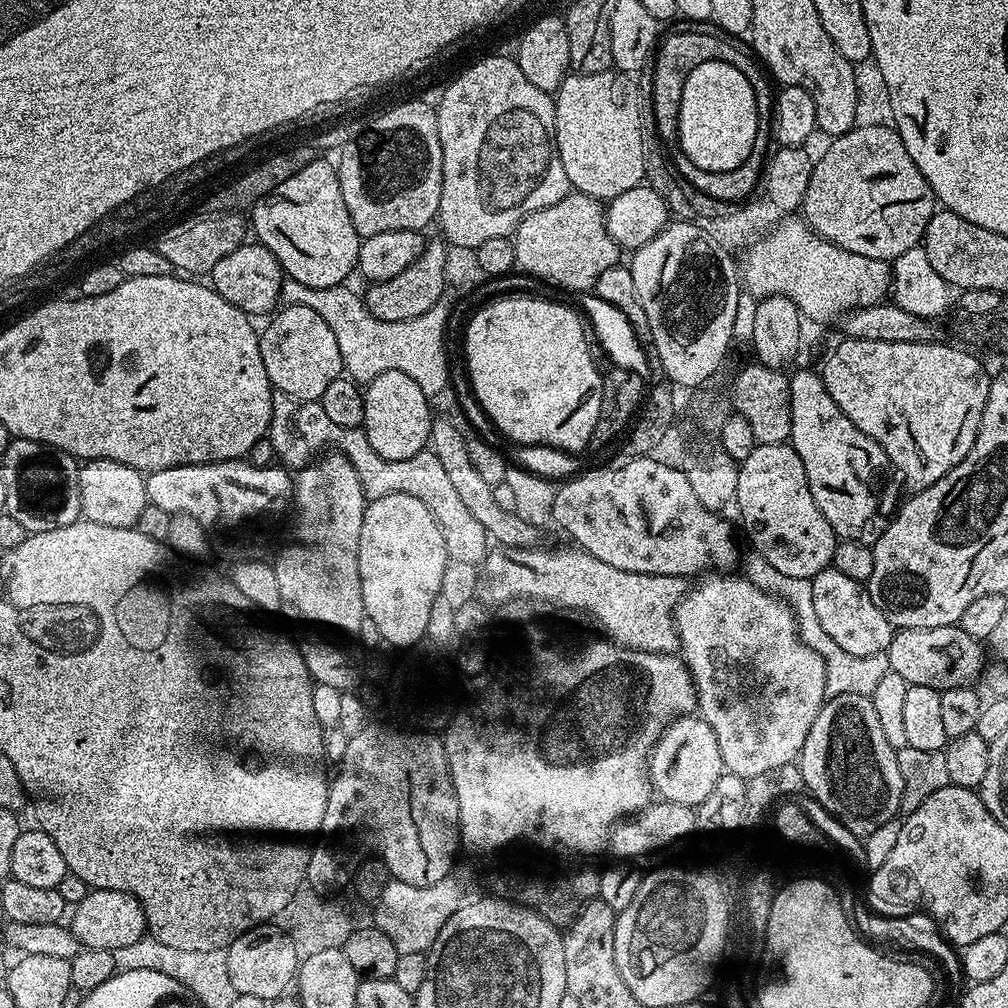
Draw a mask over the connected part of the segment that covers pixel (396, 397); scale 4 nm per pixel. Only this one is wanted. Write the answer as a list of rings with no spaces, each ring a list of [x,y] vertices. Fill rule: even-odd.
[[[386,370],[386,374],[378,374],[378,378],[367,381],[363,389],[364,422],[362,429],[369,439],[370,446],[382,454],[387,460],[414,458],[414,454],[425,451],[429,447],[432,435],[434,413],[430,405],[430,397],[410,378],[410,374],[402,374],[402,370]]]

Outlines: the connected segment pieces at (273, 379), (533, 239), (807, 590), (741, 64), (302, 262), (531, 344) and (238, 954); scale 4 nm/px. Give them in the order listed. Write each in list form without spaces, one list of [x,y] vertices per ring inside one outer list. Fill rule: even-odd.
[[[289,304],[281,307],[268,322],[259,333],[260,353],[273,389],[293,400],[319,401],[322,394],[326,394],[326,386],[341,379],[344,372],[342,350],[338,350],[334,330],[330,330],[330,326],[326,326],[325,320],[315,310],[310,310],[310,306]]]
[[[577,191],[564,196],[554,206],[530,214],[516,227],[511,237],[516,255],[516,268],[537,281],[549,280],[560,288],[573,288],[578,292],[577,294],[584,294],[595,289],[596,280],[602,272],[617,267],[621,263],[622,249],[609,234],[605,217],[606,208],[601,201]]]
[[[750,548],[745,551],[742,558],[742,572],[746,580],[763,592],[769,592],[773,596],[783,600],[792,613],[795,614],[799,636],[804,644],[818,654],[827,667],[827,697],[841,696],[841,694],[862,694],[871,696],[874,689],[882,682],[882,678],[891,671],[887,653],[880,652],[878,655],[858,656],[849,654],[839,646],[838,642],[822,627],[822,622],[815,613],[813,582],[812,579],[792,578],[788,574],[781,574],[762,554],[756,549]]]
[[[715,31],[712,32],[680,32],[677,36],[666,37],[667,35],[665,35],[659,41],[654,53],[654,67],[652,69],[653,94],[651,109],[652,118],[657,122],[657,132],[664,142],[675,141],[679,137],[682,86],[686,82],[688,72],[694,70],[694,66],[698,66],[702,62],[710,62],[711,60],[734,61],[736,68],[742,70],[748,81],[751,82],[752,89],[756,92],[757,101],[765,102],[764,100],[771,101],[773,99],[774,87],[772,88],[773,81],[770,79],[769,73],[762,70],[761,65],[751,55],[736,58],[735,56],[740,52],[739,46],[736,45],[739,43],[725,38]]]
[[[315,158],[303,166],[290,178],[286,178],[272,193],[258,201],[250,212],[250,228],[255,239],[264,245],[274,258],[278,258],[284,275],[289,280],[302,282],[302,286],[315,288],[338,288],[351,272],[357,271],[356,259],[360,253],[362,237],[354,230],[354,222],[350,218],[350,210],[346,210],[346,202],[342,198],[340,177],[337,169],[332,168],[321,158]]]
[[[508,294],[503,298],[493,299],[485,303],[485,308],[480,308],[472,316],[472,321],[467,321],[463,329],[464,352],[468,355],[468,366],[466,373],[471,381],[473,395],[478,403],[484,407],[486,414],[492,419],[504,438],[513,440],[512,444],[536,445],[538,447],[556,448],[558,451],[580,454],[588,448],[590,438],[596,429],[596,423],[604,410],[604,385],[602,383],[602,372],[596,369],[596,360],[592,357],[592,352],[588,349],[588,336],[584,333],[586,329],[585,321],[579,311],[571,312],[564,304],[555,304],[552,300],[539,300],[536,294]]]
[[[275,923],[260,924],[257,928],[246,930],[233,944],[228,945],[226,951],[230,982],[234,982],[236,993],[254,994],[271,1002],[293,987],[298,971],[294,942],[288,932]]]

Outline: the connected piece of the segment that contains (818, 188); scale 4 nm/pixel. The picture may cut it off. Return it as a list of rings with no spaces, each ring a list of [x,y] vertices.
[[[863,124],[844,136],[835,137],[829,143],[832,145],[825,150],[824,157],[813,163],[802,216],[818,235],[842,250],[850,250],[850,254],[863,254],[866,258],[893,262],[923,241],[924,231],[932,213],[937,211],[938,201],[922,170],[914,166],[914,158],[910,158],[910,150],[906,150],[895,127]]]

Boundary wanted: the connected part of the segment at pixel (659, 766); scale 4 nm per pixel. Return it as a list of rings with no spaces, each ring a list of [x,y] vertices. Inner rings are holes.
[[[696,714],[674,721],[662,734],[648,760],[648,776],[655,795],[661,801],[678,802],[691,808],[706,802],[710,790],[718,786],[718,778],[725,774],[718,738],[714,738],[714,730]]]

